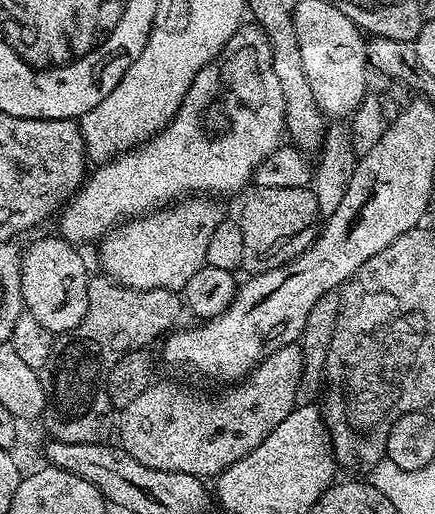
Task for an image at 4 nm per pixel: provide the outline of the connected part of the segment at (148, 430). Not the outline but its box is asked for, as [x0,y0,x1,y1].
[118,344,303,479]

